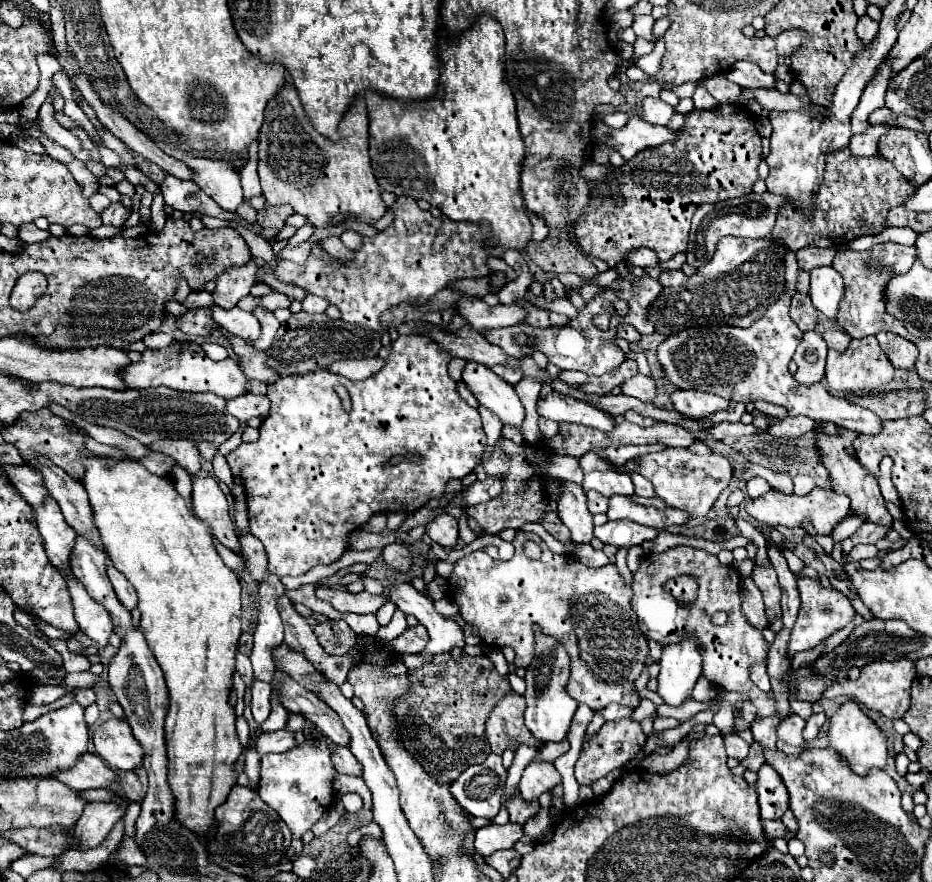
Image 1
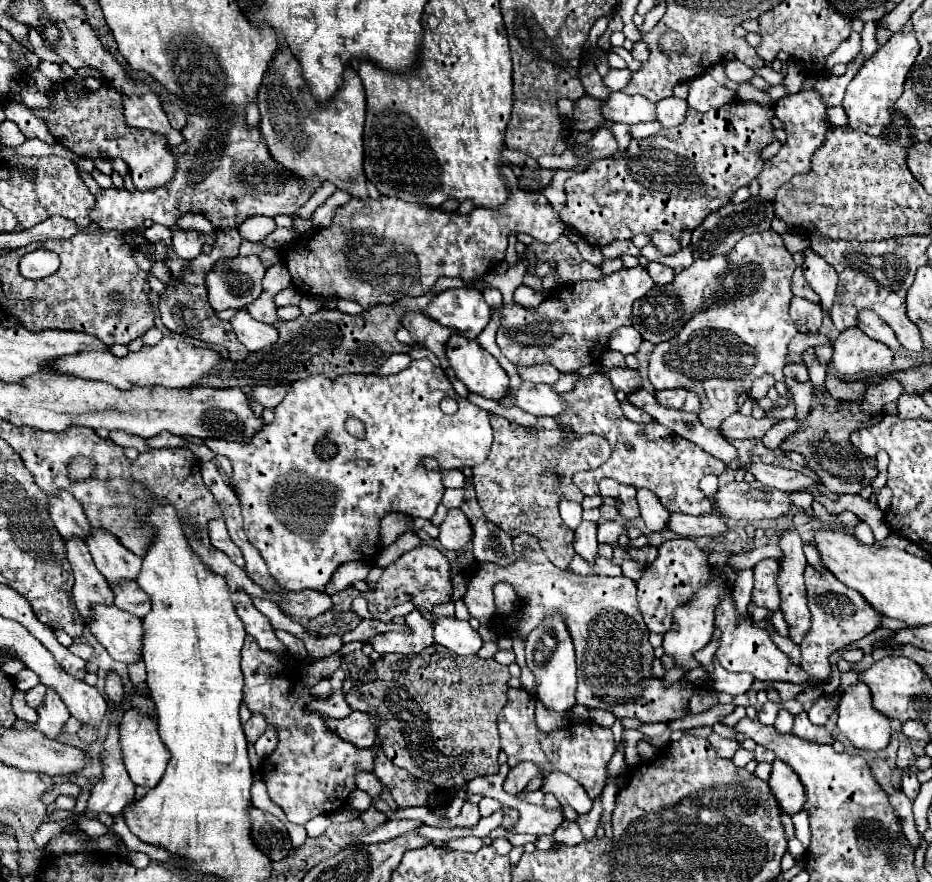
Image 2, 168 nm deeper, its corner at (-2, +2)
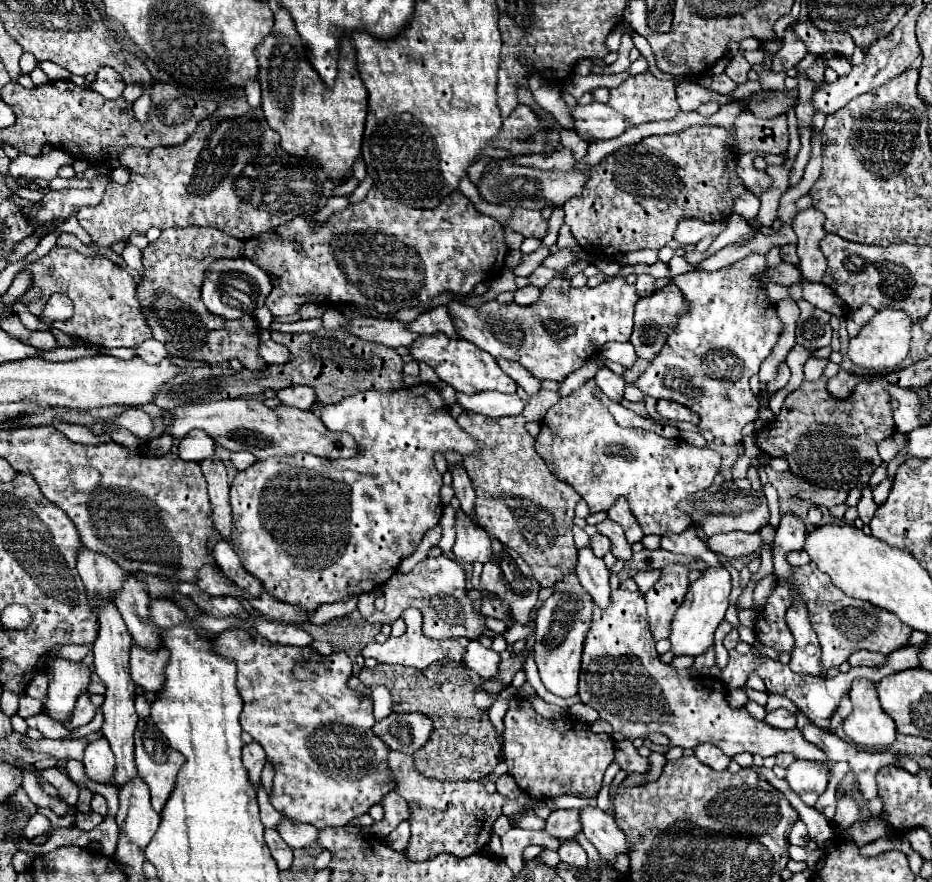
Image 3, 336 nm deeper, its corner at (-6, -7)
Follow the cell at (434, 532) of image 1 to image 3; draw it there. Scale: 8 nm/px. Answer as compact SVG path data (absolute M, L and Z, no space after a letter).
M457 517L455 531L457 531L457 539L455 539L455 545L451 551L457 557L457 561L467 561L467 563L489 561L491 539L485 529L479 529L477 525L473 525L473 521Z

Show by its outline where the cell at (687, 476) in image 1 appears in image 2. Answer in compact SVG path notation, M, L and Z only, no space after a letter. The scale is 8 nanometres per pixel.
M593 372L591 376L577 380L573 390L561 394L561 398L565 400L565 404L569 404L569 408L565 408L561 416L555 416L561 428L569 428L577 436L597 434L611 444L611 458L603 466L591 472L573 474L573 484L585 496L599 494L601 478L613 478L633 488L651 490L661 500L667 512L681 512L689 516L701 516L711 512L711 500L701 492L699 480L705 474L721 476L725 472L725 464L721 460L715 460L715 456L709 456L705 450L689 444L689 440L677 436L675 432L669 432L669 428L663 428L657 422L635 424L627 420L621 412L619 400L615 398L613 384L601 372Z

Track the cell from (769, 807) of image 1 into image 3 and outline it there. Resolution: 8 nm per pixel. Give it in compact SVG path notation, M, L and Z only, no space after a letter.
M795 759L787 767L785 781L801 797L803 803L813 807L817 797L827 789L829 773L825 773L825 769L821 769L821 765L809 765L809 761L797 761Z

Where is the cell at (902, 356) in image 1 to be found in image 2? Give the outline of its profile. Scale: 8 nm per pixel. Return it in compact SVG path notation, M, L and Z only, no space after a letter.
M863 310L857 318L859 318L859 320L857 320L857 326L859 326L869 338L887 344L887 346L889 346L891 350L895 350L895 352L901 348L901 344L899 344L899 340L895 338L893 330L891 330L875 312Z

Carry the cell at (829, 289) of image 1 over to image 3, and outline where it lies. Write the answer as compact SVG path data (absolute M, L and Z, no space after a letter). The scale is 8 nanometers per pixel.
M805 209L797 213L791 227L797 233L797 255L799 255L799 269L801 275L811 283L823 283L827 261L825 255L819 249L821 235L825 235L823 229L823 213L817 213L817 209Z

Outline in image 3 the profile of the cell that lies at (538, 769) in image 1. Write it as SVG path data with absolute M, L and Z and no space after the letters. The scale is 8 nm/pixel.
M583 807L579 809L581 825L585 837L599 849L601 857L607 859L613 865L613 859L617 853L627 853L627 839L617 829L617 823L613 817L609 817L599 807Z

